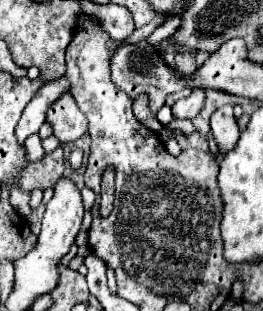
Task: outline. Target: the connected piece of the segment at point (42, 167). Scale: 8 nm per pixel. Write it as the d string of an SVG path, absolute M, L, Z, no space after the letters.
M56 148L54 152L46 154L38 162L30 162L26 168L28 170L24 170L18 176L18 184L20 184L22 190L40 189L43 191L52 188L66 168L62 148Z

